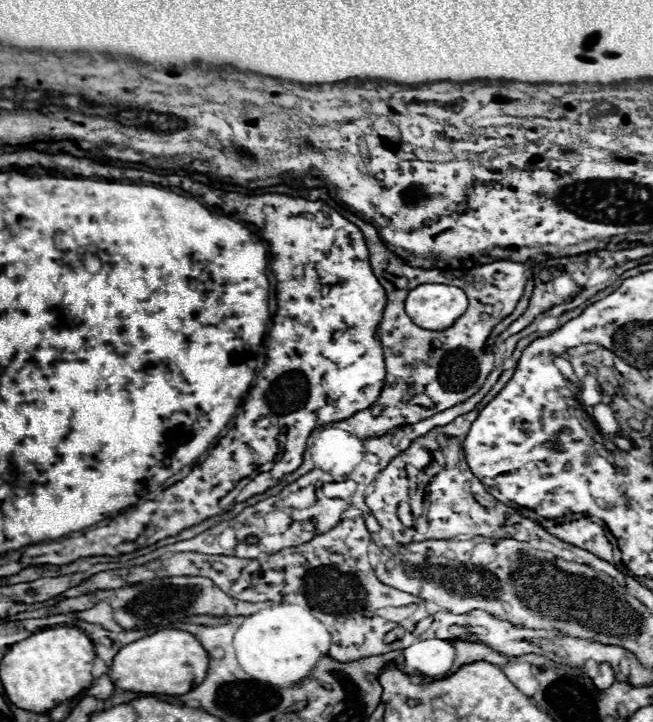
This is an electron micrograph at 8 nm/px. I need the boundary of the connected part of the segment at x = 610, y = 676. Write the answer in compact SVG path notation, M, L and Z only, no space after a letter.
M604 663L604 665L600 665L600 669L598 669L598 675L592 679L594 681L594 685L596 685L596 689L600 689L600 691L606 691L612 683L614 683L614 673L612 673L612 669Z

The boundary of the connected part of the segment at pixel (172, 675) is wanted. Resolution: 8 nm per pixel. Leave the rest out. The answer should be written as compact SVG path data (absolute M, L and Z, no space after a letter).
M164 629L154 635L146 635L118 651L108 675L116 689L132 691L140 695L184 695L192 687L200 685L206 677L208 653L198 639L186 631Z

